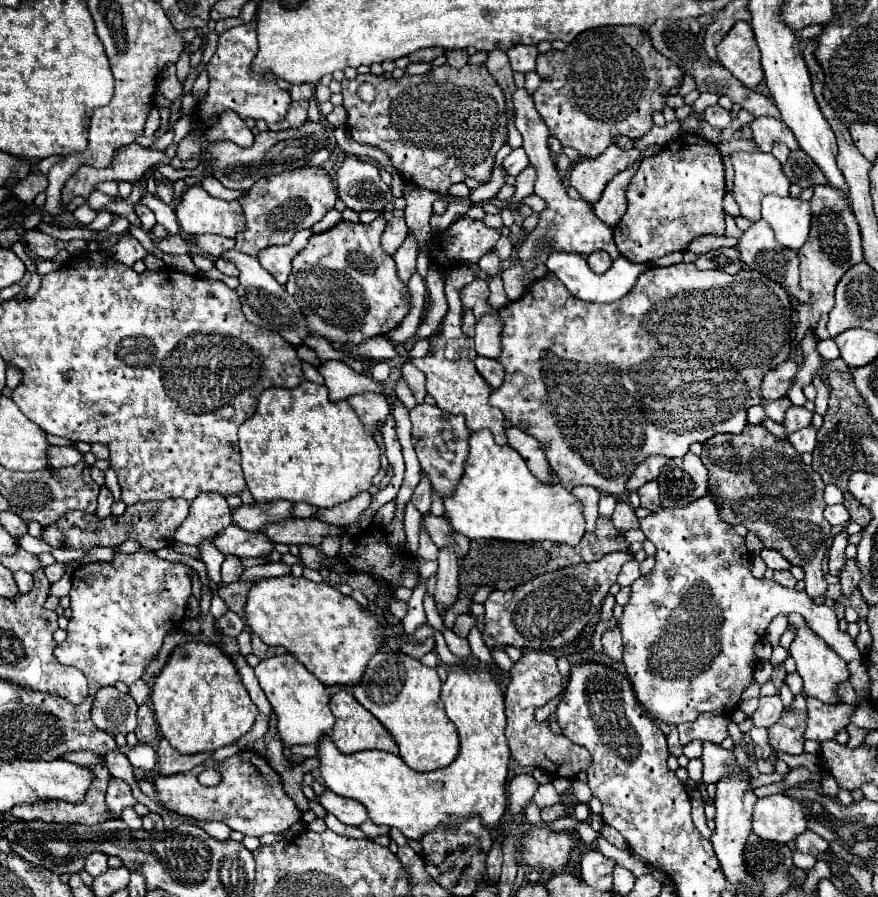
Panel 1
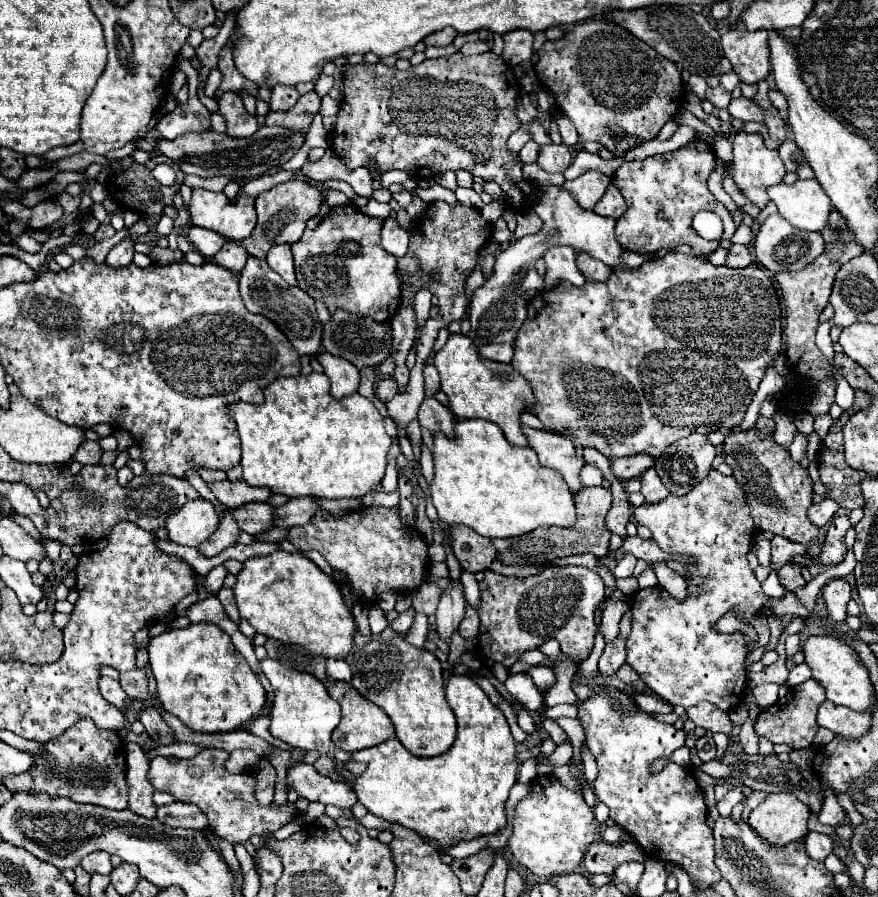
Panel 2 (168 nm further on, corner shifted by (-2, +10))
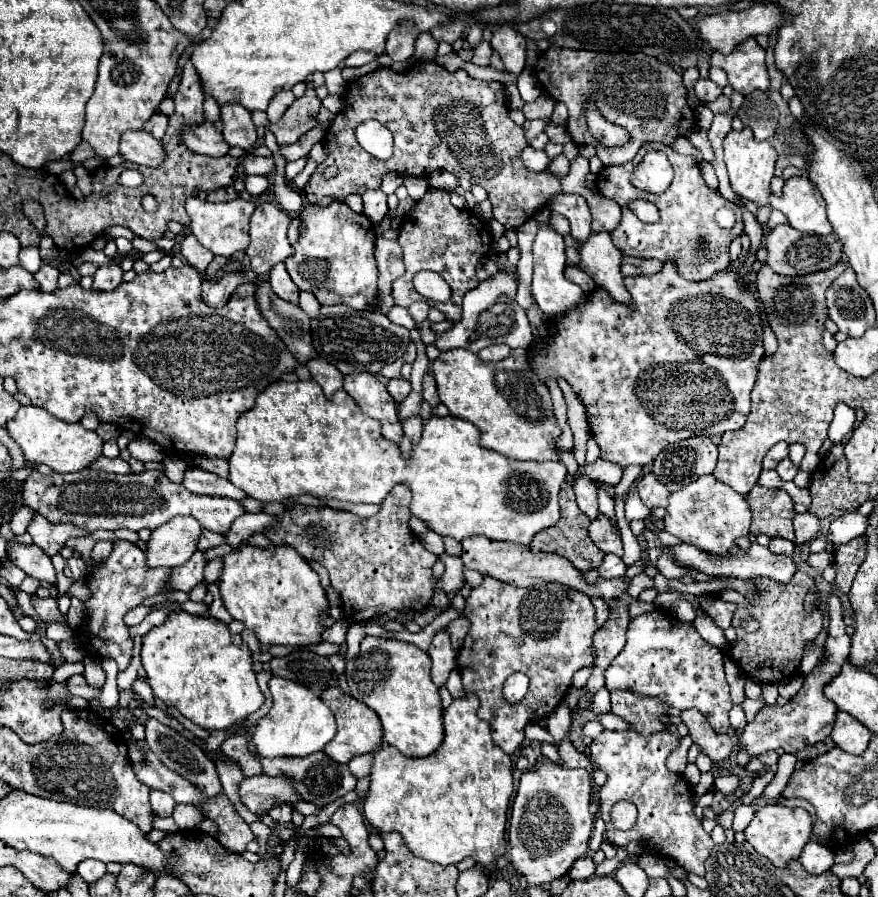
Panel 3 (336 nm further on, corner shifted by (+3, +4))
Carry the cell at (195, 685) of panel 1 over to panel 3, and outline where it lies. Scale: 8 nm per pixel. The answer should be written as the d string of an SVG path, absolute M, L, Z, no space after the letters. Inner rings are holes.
M188 612L168 614L160 626L154 626L142 636L140 658L154 696L164 704L174 706L182 716L202 726L204 730L226 730L232 724L248 718L264 702L256 682L256 672L252 670L252 652L240 634L232 634L228 626L216 618L202 618Z

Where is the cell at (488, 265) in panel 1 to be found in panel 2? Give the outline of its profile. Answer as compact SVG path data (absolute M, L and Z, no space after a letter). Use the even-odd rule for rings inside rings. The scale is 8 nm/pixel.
M451 334L447 344L433 356L433 364L441 376L441 390L449 398L449 408L457 418L485 418L495 422L509 444L527 446L527 440L521 432L519 414L525 406L533 404L531 388L515 370L507 364L489 362L477 354L475 344L465 334Z

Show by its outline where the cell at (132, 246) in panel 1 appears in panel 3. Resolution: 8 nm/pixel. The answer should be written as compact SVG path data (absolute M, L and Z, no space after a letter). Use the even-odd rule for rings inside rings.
M110 264L110 266L100 266L94 274L94 284L92 290L96 292L110 292L122 282L122 270L120 264Z

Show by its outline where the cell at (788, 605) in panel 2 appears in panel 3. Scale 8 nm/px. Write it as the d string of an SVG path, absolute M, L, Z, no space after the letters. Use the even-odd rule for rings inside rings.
M770 538L770 546L768 546L774 554L788 554L792 556L794 552L794 542L786 540L786 538Z

